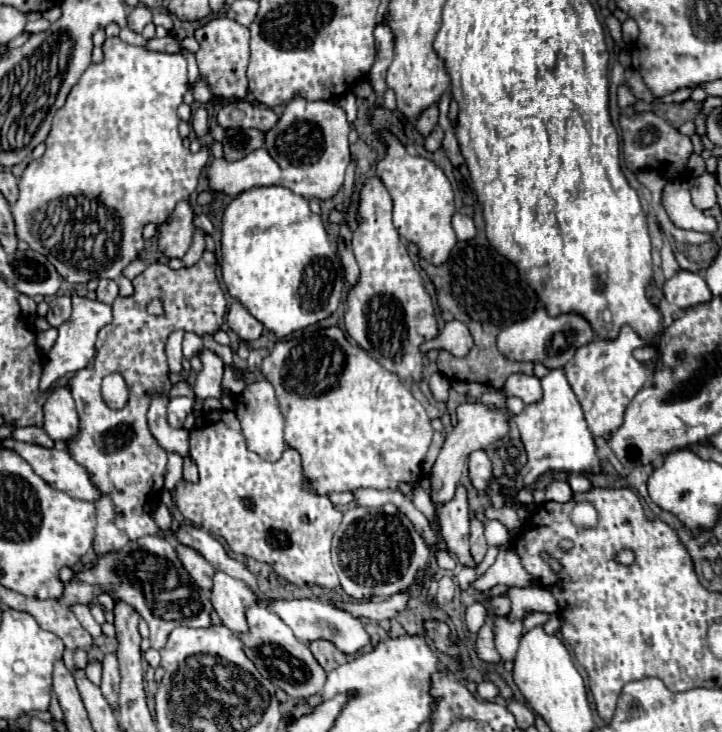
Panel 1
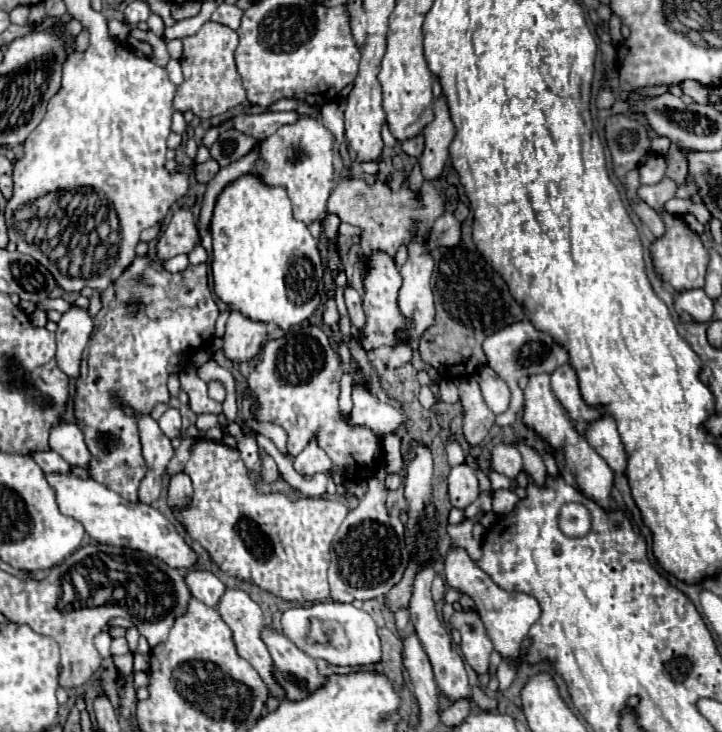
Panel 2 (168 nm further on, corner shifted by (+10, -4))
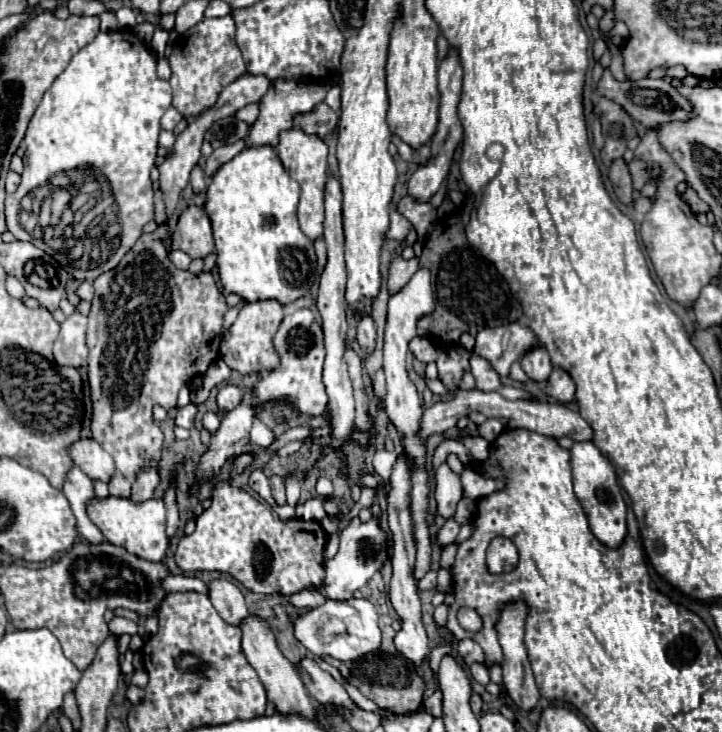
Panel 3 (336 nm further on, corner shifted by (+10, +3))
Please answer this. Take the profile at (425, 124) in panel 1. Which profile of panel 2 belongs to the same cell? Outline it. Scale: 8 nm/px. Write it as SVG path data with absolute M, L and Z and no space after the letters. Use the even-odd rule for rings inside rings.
M418 135L418 137L412 137L412 139L402 141L402 149L404 149L406 155L420 157L420 155L422 155L422 149L424 149L424 137Z

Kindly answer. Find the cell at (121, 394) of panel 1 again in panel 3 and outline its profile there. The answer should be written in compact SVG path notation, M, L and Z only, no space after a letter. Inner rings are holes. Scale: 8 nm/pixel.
M144 466L142 472L138 474L136 482L132 484L132 498L136 502L152 498L158 484L160 484L160 468L158 466Z

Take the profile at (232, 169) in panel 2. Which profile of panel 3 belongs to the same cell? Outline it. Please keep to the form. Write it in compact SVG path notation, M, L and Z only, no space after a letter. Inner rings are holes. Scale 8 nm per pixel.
M298 80L298 82L272 82L266 98L260 102L260 116L252 124L250 134L246 138L246 146L276 146L278 144L278 132L286 130L292 126L292 116L298 112L310 112L318 102L324 100L330 84L318 84L318 82L308 82L308 80Z

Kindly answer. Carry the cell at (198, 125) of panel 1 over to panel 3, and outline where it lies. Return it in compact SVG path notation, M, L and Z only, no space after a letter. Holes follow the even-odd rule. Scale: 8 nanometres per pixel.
M196 164L191 171L190 184L196 194L206 188L205 175L202 168L198 164Z

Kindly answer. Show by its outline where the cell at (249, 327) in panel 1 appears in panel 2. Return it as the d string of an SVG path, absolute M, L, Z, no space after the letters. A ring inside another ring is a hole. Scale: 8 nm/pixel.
M232 311L224 333L224 355L232 363L244 363L258 355L266 339L266 323L252 321L240 311Z

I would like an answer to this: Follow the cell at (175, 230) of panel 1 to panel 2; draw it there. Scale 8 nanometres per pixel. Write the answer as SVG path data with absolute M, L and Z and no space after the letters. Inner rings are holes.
M178 209L172 215L166 231L158 239L158 257L166 261L180 253L188 255L198 245L198 241L200 235L196 217L192 215L190 209Z

